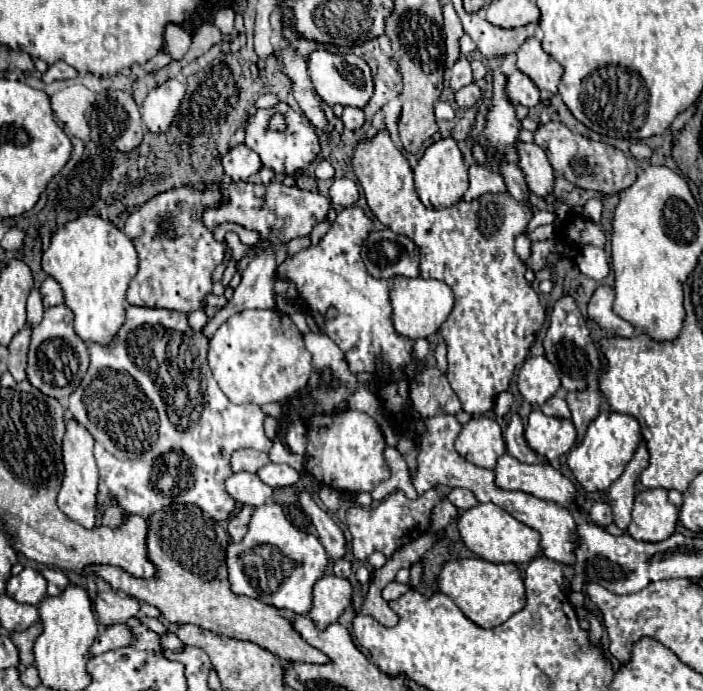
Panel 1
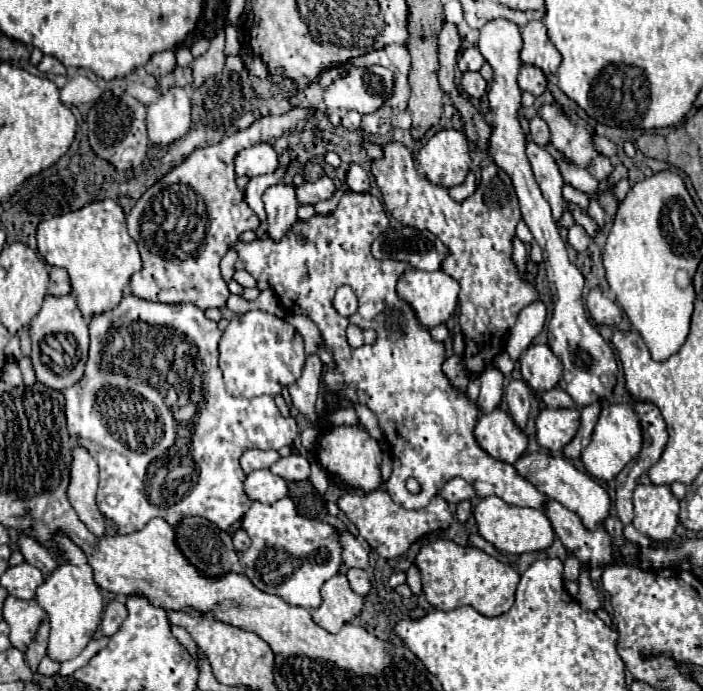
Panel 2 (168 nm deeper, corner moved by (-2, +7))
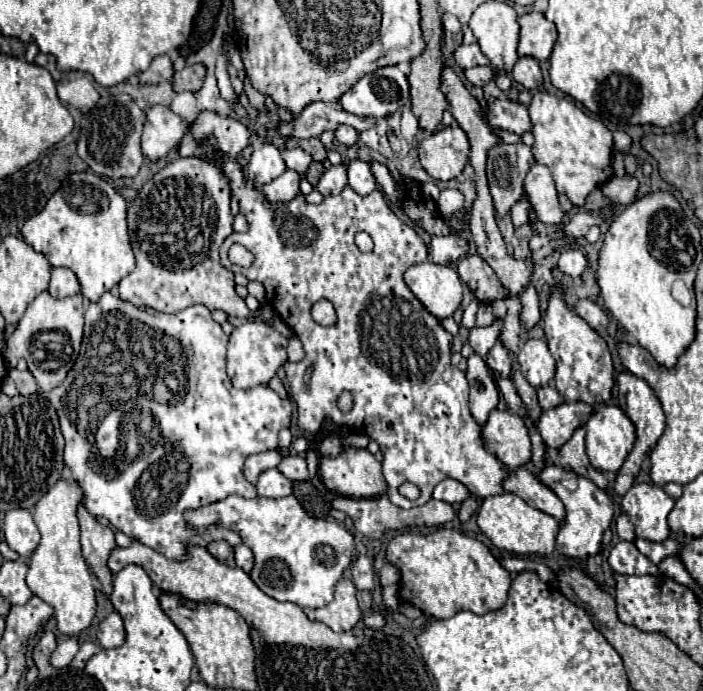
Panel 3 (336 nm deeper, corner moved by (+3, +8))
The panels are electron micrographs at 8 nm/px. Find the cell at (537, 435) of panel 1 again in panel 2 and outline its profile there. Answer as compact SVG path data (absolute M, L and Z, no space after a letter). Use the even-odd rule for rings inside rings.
M543 409L537 417L537 441L551 453L561 451L579 429L579 409Z

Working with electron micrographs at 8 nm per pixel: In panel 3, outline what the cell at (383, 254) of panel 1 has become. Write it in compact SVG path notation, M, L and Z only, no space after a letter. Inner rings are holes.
M458 234L432 236L430 242L426 242L426 246L428 246L428 260L434 264L442 264L442 266L454 264L460 256L468 252L466 240L460 238Z

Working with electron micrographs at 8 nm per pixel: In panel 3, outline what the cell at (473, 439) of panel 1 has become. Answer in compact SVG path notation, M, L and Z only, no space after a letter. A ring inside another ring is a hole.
M492 410L482 428L484 448L500 458L508 468L518 468L530 462L530 438L520 416Z

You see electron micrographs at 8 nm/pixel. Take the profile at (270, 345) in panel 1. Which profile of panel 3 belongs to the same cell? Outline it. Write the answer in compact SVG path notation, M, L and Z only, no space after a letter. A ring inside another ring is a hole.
M248 320L242 326L234 328L226 350L226 372L232 386L240 390L248 390L260 384L268 384L272 376L278 372L278 368L288 362L286 346L288 346L288 340L266 322Z

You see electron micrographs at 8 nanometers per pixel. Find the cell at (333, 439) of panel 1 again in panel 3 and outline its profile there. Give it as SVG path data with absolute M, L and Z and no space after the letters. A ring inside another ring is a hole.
M344 446L338 456L322 456L320 476L326 488L342 496L378 496L386 492L382 466L366 448Z

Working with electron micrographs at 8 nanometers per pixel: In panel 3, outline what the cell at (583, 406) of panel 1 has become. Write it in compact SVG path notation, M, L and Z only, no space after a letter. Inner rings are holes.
M584 426L578 428L574 432L574 436L560 448L560 458L562 458L562 466L574 470L576 474L590 478L598 488L606 488L606 478L602 476L602 472L596 472L590 462L588 456L584 452Z

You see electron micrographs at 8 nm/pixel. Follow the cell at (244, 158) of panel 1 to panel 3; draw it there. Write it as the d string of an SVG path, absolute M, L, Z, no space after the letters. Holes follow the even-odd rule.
M262 144L252 152L252 158L248 166L244 168L244 176L254 180L256 188L262 184L272 182L276 176L280 176L286 170L282 164L282 156L274 144Z

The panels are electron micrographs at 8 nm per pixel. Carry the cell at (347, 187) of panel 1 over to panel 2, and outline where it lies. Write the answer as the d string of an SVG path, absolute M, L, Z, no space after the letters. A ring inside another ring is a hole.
M351 165L347 171L347 187L357 193L369 191L369 173L361 165Z

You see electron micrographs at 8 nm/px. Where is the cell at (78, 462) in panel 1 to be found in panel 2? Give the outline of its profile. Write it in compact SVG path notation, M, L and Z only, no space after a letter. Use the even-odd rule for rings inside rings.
M73 449L73 465L71 465L71 483L69 483L69 503L77 511L79 519L85 523L85 527L95 535L105 535L105 517L99 513L95 503L95 491L99 481L99 469L95 459L83 449Z

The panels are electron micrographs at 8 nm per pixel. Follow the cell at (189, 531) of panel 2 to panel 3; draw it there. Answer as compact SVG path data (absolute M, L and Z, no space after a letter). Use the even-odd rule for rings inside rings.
M210 542L206 548L208 548L208 552L210 552L216 560L226 562L228 566L236 566L236 562L234 562L234 552L232 552L232 546L230 546L228 542Z

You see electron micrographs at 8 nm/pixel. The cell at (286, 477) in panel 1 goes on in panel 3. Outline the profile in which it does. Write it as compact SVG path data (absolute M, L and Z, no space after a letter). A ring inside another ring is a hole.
M286 456L278 464L278 470L288 478L288 480L308 480L308 470L306 470L306 460L302 456Z

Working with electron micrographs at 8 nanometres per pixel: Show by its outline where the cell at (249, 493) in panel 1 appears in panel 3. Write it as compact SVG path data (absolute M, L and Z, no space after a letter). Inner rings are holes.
M272 468L272 470L264 470L258 476L256 490L258 490L258 496L264 496L264 498L282 498L292 494L292 482L284 478L276 468Z

